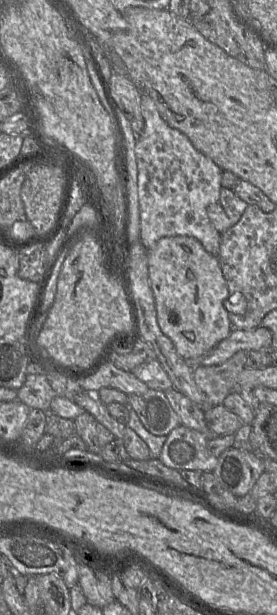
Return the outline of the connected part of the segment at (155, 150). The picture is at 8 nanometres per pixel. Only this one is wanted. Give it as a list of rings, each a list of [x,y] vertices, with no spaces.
[[[141,94],[141,112],[144,131],[135,146],[140,242],[148,250],[163,237],[190,236],[197,239],[207,252],[218,256],[221,234],[210,221],[207,207],[219,201],[223,170],[197,150],[185,134],[165,122],[148,94]]]

